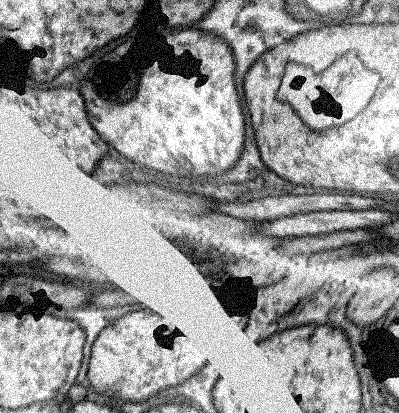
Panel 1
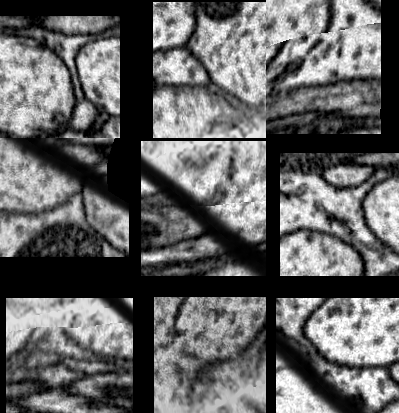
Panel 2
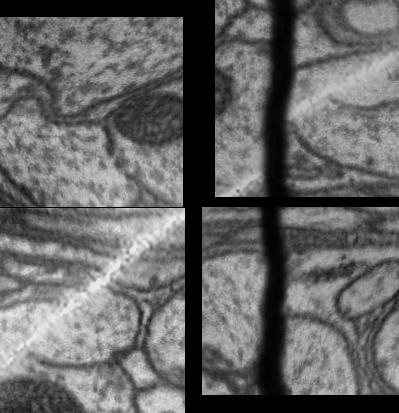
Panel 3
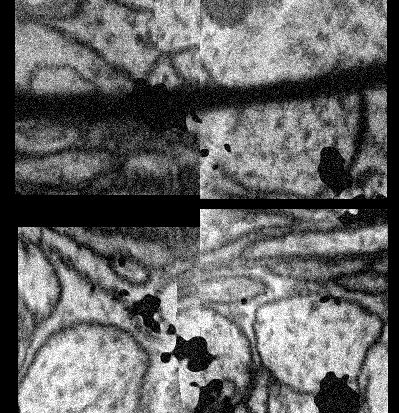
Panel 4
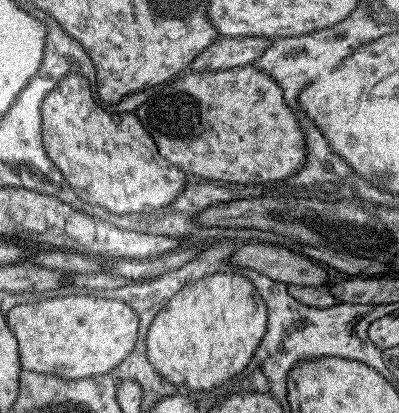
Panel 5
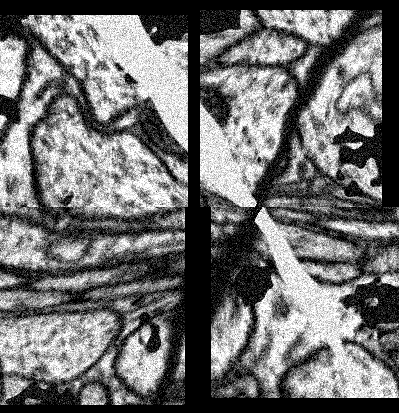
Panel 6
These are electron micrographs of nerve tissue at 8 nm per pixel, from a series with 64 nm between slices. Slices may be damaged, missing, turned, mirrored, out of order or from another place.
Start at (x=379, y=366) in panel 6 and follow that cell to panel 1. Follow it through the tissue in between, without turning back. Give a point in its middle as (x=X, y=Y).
(x=305, y=385)

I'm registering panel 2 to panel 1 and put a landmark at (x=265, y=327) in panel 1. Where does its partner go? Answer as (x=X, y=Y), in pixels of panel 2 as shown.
(x=349, y=225)

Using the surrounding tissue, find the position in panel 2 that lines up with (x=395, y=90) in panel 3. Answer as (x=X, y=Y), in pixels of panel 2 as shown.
(x=281, y=411)

